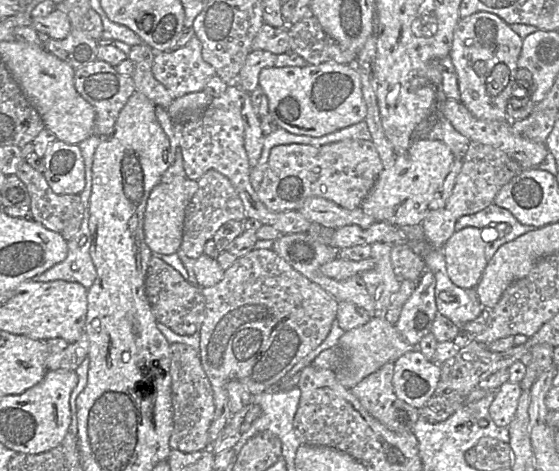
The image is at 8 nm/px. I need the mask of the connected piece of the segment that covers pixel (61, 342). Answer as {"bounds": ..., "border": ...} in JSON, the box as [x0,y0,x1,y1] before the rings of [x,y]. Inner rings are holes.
{"bounds":[45,332,89,371],"border":[[[86,332],[73,343],[68,343],[62,338],[49,339],[45,342],[50,351],[45,362],[47,371],[59,369],[75,371],[88,357],[89,339]]]}

